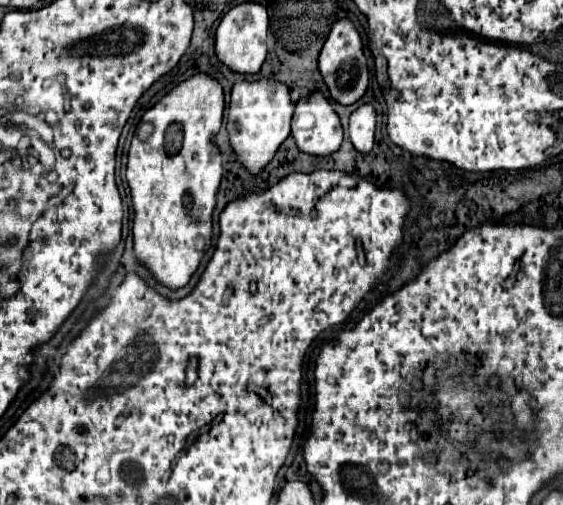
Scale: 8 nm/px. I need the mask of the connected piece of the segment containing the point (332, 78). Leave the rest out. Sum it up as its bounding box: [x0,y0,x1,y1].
[318,18,370,104]

